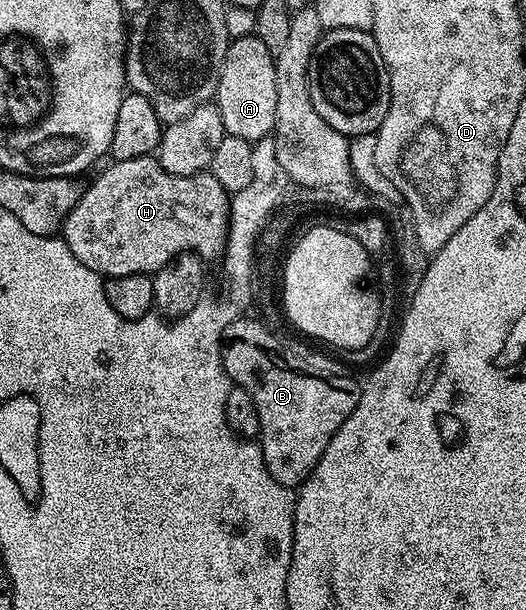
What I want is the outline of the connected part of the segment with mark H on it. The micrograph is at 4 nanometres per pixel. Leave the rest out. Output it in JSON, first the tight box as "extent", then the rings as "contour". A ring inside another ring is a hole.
{"extent":[62,156,230,279],"contour":[[[156,156],[121,158],[101,169],[89,186],[83,187],[78,204],[64,218],[62,237],[86,268],[105,279],[135,274],[155,275],[177,254],[194,254],[201,260],[219,259],[228,243],[230,195],[210,172],[171,175]]]}

